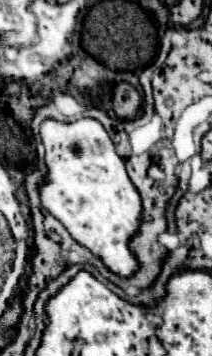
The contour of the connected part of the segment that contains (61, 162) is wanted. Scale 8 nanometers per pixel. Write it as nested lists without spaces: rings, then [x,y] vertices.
[[[92,117],[72,123],[46,119],[40,125],[40,135],[46,147],[46,173],[38,183],[42,205],[80,245],[102,257],[110,271],[130,277],[138,263],[128,249],[128,239],[140,225],[142,203],[106,129]]]

